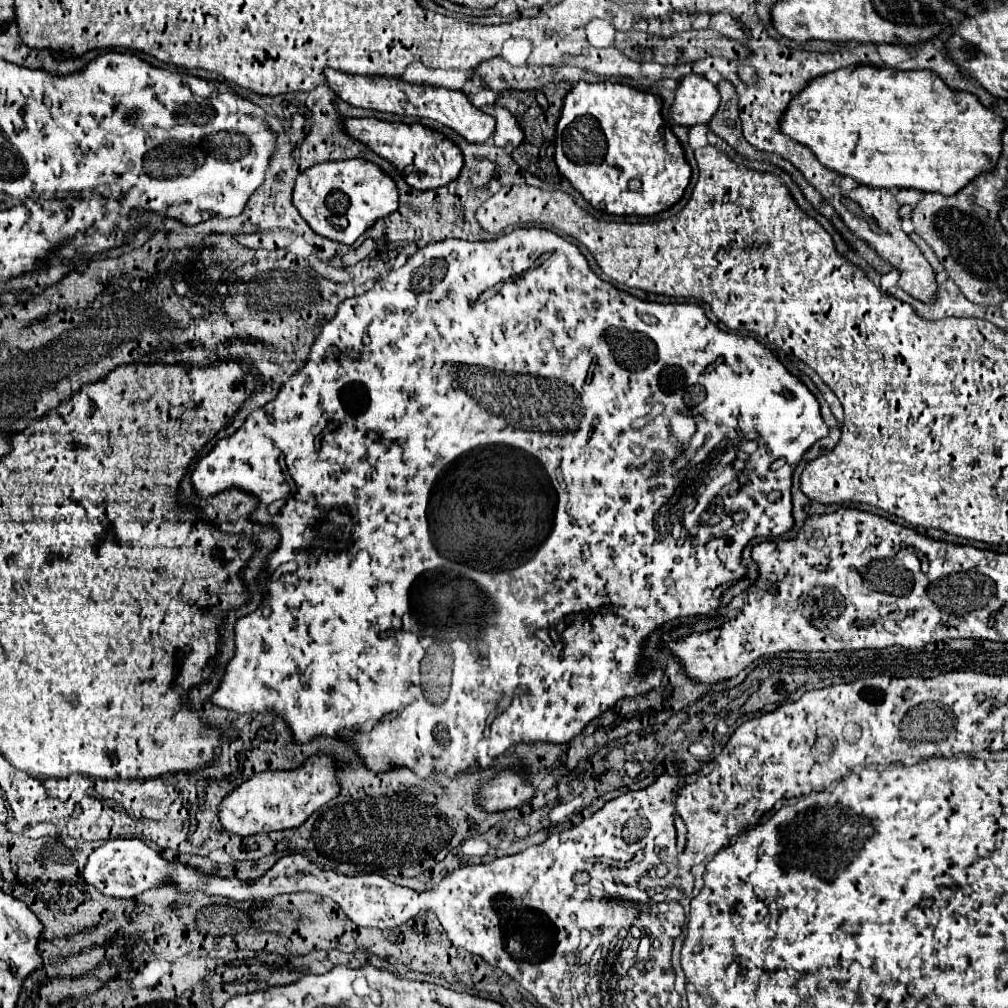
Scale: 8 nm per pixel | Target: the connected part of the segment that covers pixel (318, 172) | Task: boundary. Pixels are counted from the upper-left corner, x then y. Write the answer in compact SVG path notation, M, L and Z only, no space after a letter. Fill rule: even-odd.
M362 158L322 162L308 168L304 174L300 174L300 178L296 178L294 204L300 216L316 234L352 244L370 226L374 226L376 220L392 214L398 208L398 188L396 182L374 162ZM332 216L344 216L348 220L348 226L342 231L335 230L330 224Z

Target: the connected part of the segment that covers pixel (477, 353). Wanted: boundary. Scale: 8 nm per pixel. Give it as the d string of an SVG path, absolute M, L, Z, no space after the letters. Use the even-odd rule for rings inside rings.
M532 226L532 228L516 228L516 230L512 230L512 232L510 232L510 234L504 234L504 236L500 236L500 238L496 238L496 240L490 240L490 242L466 242L466 240L444 240L444 242L436 242L436 243L434 243L434 244L429 244L429 245L427 245L427 246L424 246L424 248L422 248L422 249L420 249L420 250L418 250L418 252L416 252L416 254L414 254L414 256L412 256L412 258L410 258L410 260L408 260L408 262L406 262L406 264L404 264L404 266L402 266L402 268L398 268L398 270L390 270L390 272L388 272L388 276L386 276L386 278L382 278L382 280L378 280L378 282L376 282L376 284L374 284L374 288L372 288L372 290L368 290L368 292L366 292L366 294L362 294L362 296L356 296L356 298L350 298L350 300L344 300L344 302L342 302L342 304L340 304L340 306L338 306L338 312L336 312L336 316L334 316L334 318L332 318L332 320L330 320L330 322L326 322L326 326L322 326L322 334L320 334L320 336L318 336L318 340L316 340L316 342L314 342L314 346L312 346L312 350L310 350L310 358L308 358L308 362L306 362L306 368L302 368L302 370L300 370L300 372L298 372L298 374L294 374L294 378L290 378L290 380L288 380L288 382L284 382L284 384L282 384L282 388L280 388L280 392L278 392L278 396L276 396L276 398L274 398L274 400L272 400L272 402L268 402L268 404L266 404L266 406L262 406L262 408L258 408L258 410L254 410L254 412L252 412L252 414L250 414L250 416L248 416L248 418L246 418L246 422L244 422L244 424L242 424L242 426L240 426L240 428L238 428L238 430L236 430L236 432L234 432L234 434L232 434L232 436L228 436L228 438L222 438L222 440L218 440L218 442L216 442L216 446L214 446L214 448L212 448L212 452L208 452L208 454L206 454L206 456L204 456L204 458L200 458L200 462L198 462L198 466L196 466L196 470L194 470L194 474L192 474L192 482L194 482L194 490L196 490L196 494L198 494L198 496L200 496L200 498L208 498L208 496L214 496L214 494L216 494L216 492L222 492L222 490L226 490L226 488L230 488L230 486L238 486L238 488L242 488L242 490L246 490L246 492L252 492L252 496L256 496L256 498L260 498L260 502L262 502L262 504L260 504L260 508L258 508L258 510L256 510L256 512L254 512L254 516L252 516L252 518L254 518L254 522L260 522L260 524L264 524L264 526L266 526L266 524L268 524L268 526L278 526L278 528L280 528L280 532L282 532L282 542L280 542L280 546L278 546L278 550L276 550L276 552L272 552L272 554L270 554L270 556L268 556L268 562L266 562L266 570L264 570L264 572L262 572L262 580L264 580L264 586L266 586L266 596L264 596L264 602L262 602L262 606L260 606L260 608L258 608L258 610L256 610L256 612L252 612L252 614L248 614L248 616L246 616L246 618L240 618L240 620L238 620L238 622L236 622L236 654L234 654L234 658L232 658L232 660L230 660L230 662L228 662L228 668L226 668L226 674L224 674L224 680L222 680L222 684L220 684L220 686L218 686L218 690L216 690L216 692L214 692L214 694L212 694L212 696L210 696L210 700L212 700L212 702L214 702L214 704L216 704L216 706L220 706L220 708L226 708L226 710L234 710L234 712L238 712L238 714L246 714L246 712L270 712L270 710L272 710L272 712L276 712L276 714L280 714L280 716L282 716L282 718L284 718L284 720L286 720L286 722L288 722L288 726L290 726L290 730L292 730L292 732L294 732L294 740L296 740L296 742L310 742L310 740L312 740L312 738L314 738L314 736L318 736L318 734L326 734L326 736L340 736L340 738L344 738L344 740L352 740L352 742L354 742L354 744L356 744L356 748L358 748L358 756L360 756L360 758L362 758L362 760L364 760L364 762L366 762L366 766L368 766L368 768L370 768L370 770L372 770L372 772L382 772L382 770L390 770L390 768L394 768L394 766L408 766L408 768L410 768L410 770L414 770L414 772L416 772L416 774L420 774L420 776L424 776L424 778L426 778L426 776L430 776L430 774L432 774L432 772L434 772L434 770L438 770L438 772L442 772L442 774L448 774L448 776L456 776L456 774L460 774L460 772L468 772L468 770L470 770L470 772L474 772L474 770L478 770L478 768L486 768L486 766L490 766L490 762L492 762L492 760L494 760L494 756L498 756L498 754L504 754L504 752L506 752L506 750L508 750L508 748L510 748L510 746L514 746L514 744L518 744L518 742L538 742L538 740L544 740L544 742L554 742L554 744L566 744L566 742L570 742L570 740L572 740L572 738L574 738L574 736L578 736L578 734L580 734L580 732L582 732L582 730L584 730L584 726L586 726L586 724L588 724L588 722L590 722L590 720L594 720L594 718L596 718L596 716L600 716L600 714L604 714L604 712L606 712L606 710L610 710L610 708L614 708L614 706L616 706L616 702L618 702L618 700L620 700L620 698L626 698L626 696L636 696L636 694L644 694L644 692L648 692L648 690L650 690L650 688L656 688L656 686L658 686L658 684L660 684L660 682L662 682L662 672L660 672L660 670L650 670L650 674L648 674L648 676L640 676L640 674L638 674L638 664L640 664L640 660L642 660L642 648L644 648L644 640L646 640L646 636L648 636L648 634L650 634L650 632L652 632L652 630L656 630L656 628L658 628L658 626L660 626L660 624L664 624L664 622L666 622L666 620L672 620L672 618L680 618L680 616L692 616L692 614L708 614L708 612L710 612L710 610L716 610L716 608L718 608L718 602L720 602L720 592L722 592L722 590L726 590L726 588L728 588L728 584L730 584L730 586L732 586L732 584L734 584L734 582L736 582L736 580L738 580L738 578L742 578L742 576L744 576L744 572L746 572L746 568L744 568L744 566L742 566L742 564L740 564L740 552L742 552L742 550L744 550L744 546L746 546L746 544L748 544L748 542L750 542L750 540L752 540L752 538L756 538L756 536L778 536L778 534L784 534L784 532L788 532L788 530L790 530L790 528L792 528L792 526L794 526L794 520L792 520L792 498L790 498L790 486L792 486L792 474L776 474L776 472L768 472L768 474L766 474L766 472L764 472L764 470L766 470L766 466L772 466L772 462L774 462L774 460L778 460L778 458L782 458L782 456L784 456L784 458L786 458L786 460L788 460L788 462L792 462L792 468L794 468L794 466L796 466L796 464L798 464L798 462L800 462L800 460L802 460L802 454L804 454L804 452L806 452L806 450L808 450L808 448L810 448L810 446L812 446L812 444L814 444L814 442L816 442L816 440L820 440L820 438L824 438L824 436L826 436L826 434L828 434L828 428L826 428L826 424L824 424L824 420L822 420L822 416L820 416L820 406L818 406L818 400L816 400L816 398L814 398L814 396L812 396L812 392L810 392L810 390L808 390L808 388L806 388L806 386L804 386L804 384L802 384L802 382L800 382L800 380L798 380L798 378L796 378L796 376L792 376L792 374L790 374L790 372L788 372L788 370L786 370L786 368L784 368L784 364L782 364L782 362L780 362L780 360L778 360L778 358L776 358L776 356L774 356L774 352L772 352L772 350L768 350L768 348L766 348L766 346L762 346L762 344L760 344L760 342L758 342L758 340L756 340L756 338L750 338L750 336L748 336L748 338L742 338L742 336L738 336L738 334L730 334L730 332L724 332L724 330L720 330L720 328L718 328L718 326L716 326L716 324L712 324L712 322L710 322L710 320L708 320L708 316L706 316L706 314L704 314L704 310L702 310L702 306L698 306L698 304L692 304L692 302L680 302L680 304L660 304L660 302L646 302L646 300L640 300L640 298L636 298L636 296L632 296L632 294L628 294L628 292L624 292L624 290L618 290L618 288L616 288L616 286L612 286L612 284L610 284L610 282L604 282L604 280L600 280L600 278L598 278L598 276L596 276L596 274L594 274L594 272L592 272L592 270L590 270L590 266L588 266L588 260L586 260L586 258L584 258L584 254L582 254L582 252L580 252L580 248L578 248L578 246L576 246L576 244L572 244L572 242L568 242L568 240L564 240L564 238L562 238L562 236L558 236L558 234L556 234L556 232L550 232L550 230L544 230L544 228L538 228L538 226ZM416 258L420 258L420 262L424 262L424 266L420 266L420 270L416 270ZM656 404L662 404L662 406L664 406L664 414L666 414L666 418L664 418L664 414L660 414L660 416L656 416L656 418L650 418L650 422L648 422L648 424L644 424L644 426L642 426L642 428L636 428L636 420L638 420L638 418L646 418L646 416L650 416L650 414L652 414L652 410L654 410L654 406L656 406ZM340 414L342 414L342 416L348 416L348 422L340 422L340 430L330 430L330 428L332 428L332 426L334 426L334 424L336 424L336 420L338 420L338 418L340 418ZM716 424L724 424L724 432L732 432L732 442L742 442L742 444L744 444L744 442L748 442L748 440L754 440L754 442L756 442L756 440L758 440L758 442L760 442L760 482L752 482L752 494L748 494L748 496L746 496L746 500L744 500L744 504L742 504L742 508L740 508L740 510L742 510L742 512L746 512L746 518L744 518L744 520L742 520L742 522L738 522L738 524L734 524L734 522L732 522L732 524L730 524L730 526L728 526L728 528L726 528L726 530L724 530L724 534L710 534L710 532L704 532L704 524L696 524L696 526L684 526L684 518L686 518L686 516L688 516L688 514L690 514L690 512L692 512L692 510L694 510L694 506L696 506L696 502L698 502L698 498L696 498L696 496L694 496L694 490L678 490L678 488L676 488L676 486L678 486L678 478L676 478L676 474L678 474L678 472L680 472L680 468L684 468L684 466L686 466L686 464L688 464L688 462L690 462L690 460L692 460L692 456L694 456L694 452L696 452L696 450L698 450L698 446L700 446L700 444L702 444L702 440L700 440L700 438L694 438L694 436L696 436L696 434L706 434L706 436L708 436L708 434L710 434L710 430L712 430L712 426L716 426ZM324 428L328 428L328 430L330 430L330 432L326 432L326 434L324 434L324 436L322 436L322 440L320 440L320 444L316 444L316 438L318 438L318 436L320 436L320 432L322 432L322 430L324 430ZM634 444L636 444L636 446L640 446L640 448L642 448L642 450L644 450L644 452L642 452L642 454L634 454L634 452L632 452L632 446L634 446ZM280 454L284 454L284 460L286 460L286 466L288 466L288 472L290 472L290 476L292 476L292 480L294 480L294 486L296 486L296 494L294 494L294 496L292 496L292 498L288 498L288 502L286 502L286 504L284 504L284 508L282 508L282 512L280 512L280 514L276 514L276 516L270 516L270 514L268 514L268 504L270 504L270 502L274 502L274 500L280 500L280 499L282 499L282 498L286 498L286 496L287 496L287 495L288 495L288 494L289 494L289 492L290 492L290 486L289 486L289 484L288 484L288 480L287 480L287 477L286 477L286 475L285 475L285 474L284 474L284 472L282 472L282 470L280 470L280 464L278 464L278 456L280 456ZM476 458L480 458L480 462L484 462L484 478L480 478L480 474L476 474L476 478L472 478L472 472L476 472L476 470L474 470L474 466L476 466ZM766 478L768 478L768 480L772 480L772 484L770 484L770 486L768 486L768 490L762 490L762 488L766 488L766 486L764 486L764 484L762 484L762 482L764 482L764 480L766 480ZM331 510L337 510L337 511L339 511L339 512L341 512L341 513L342 513L342 514L345 514L345 515L346 515L346 516L348 516L348 517L349 517L349 518L358 518L358 522L360 522L360 520L362 520L362 522L360 522L360 524L358 524L358 526L356 526L356 528L354 528L354 536L352 536L352 544L350 544L350 548L346 548L346 550L342 550L342 552L322 552L322 554L320 554L320 558L318 558L318 560L316 560L316 562L308 562L308 552L310 552L310 544L312 544L312 536L314 536L314 534L312 534L312 524L314 524L314 522L316 522L316 520L318 520L318 525L320 525L320 526L321 526L321 525L322 525L322 524L324 524L324 523L327 523L327 522L328 522L328 521L327 521L327 514L328 514L328 512L329 512L329 511L331 511ZM654 516L656 516L656 520L658 520L658 528L662 528L662 540L660 540L660 542L658 542L658 544L654 544L654 542L656 542L656 540L658 540L658 532L656 532L656 522L654 522ZM472 542L474 542L474 544L476 544L476 554L472 554L472 550L470 550L470 544L472 544ZM348 550L350 550L350 552L352 552L352 554L360 554L360 558L348 558ZM286 562L296 562L296 566L298 566L298 568L296 568L296 570L294 570L294 572L282 572L282 574L276 574L276 572L278 572L278 570L280 570L280 566L282 566L282 564L286 564ZM408 586L412 586L412 606L408 606ZM558 620L564 620L564 624L566 624L566 626L564 626L564 630L562 630L562 632L560 632L560 634L556 634L556 632L554 632L554 634L552 634L552 632L548 632L548 630L550 630L550 628L552 628L552 624L556 624L556 622L558 622ZM440 642L446 642L446 644L448 644L448 646L450 646L450 650L452 650L452 658L442 658L442 660L440 660L440 664L442 664L442 666L448 666L448 662L450 662L450 676L452 676L452 678L450 678L450 686L448 686L448 670L430 670L430 668L432 668L432 666L430 666L430 664L434 664L434 660L432 660L432 656L430 656L430 654L426 654L426 650L428 650L428 646L432 646L432 644L440 644ZM512 676L516 676L516 684L518 684L518 686L516 686L516 694L514 694L514 698L512 698L512 702L510 702L510 710L504 710L504 712L510 712L510 716L500 716L500 722L502 722L502 724L504 724L504 726L506 726L506 728L504 728L504 734L502 734L502 732L500 732L500 736L498 736L498 732L496 732L496 736L494 736L494 738L492 738L492 734L490 734L490 732L488 732L488 736L484 736L484 728L486 728L486 718L488 718L488 714L490 714L490 712L494 712L494 710L496 710L496 706L498 706L498 700L500 700L500 698L502 698L502 678L504 678L504 680L506 680L506 678L512 678ZM322 718L324 718L324 720L326 720L326 722L328 722L328 726L320 726L320 722L322 722Z

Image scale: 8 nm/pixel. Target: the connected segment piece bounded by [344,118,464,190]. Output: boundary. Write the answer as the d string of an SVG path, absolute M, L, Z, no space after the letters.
M352 118L344 122L344 128L348 130L348 134L360 138L360 142L364 142L376 154L392 162L400 172L404 172L406 166L412 166L414 170L410 176L406 176L406 182L416 190L432 190L446 186L460 176L460 170L464 166L464 156L460 148L442 132L426 128L422 124L382 122L376 118Z

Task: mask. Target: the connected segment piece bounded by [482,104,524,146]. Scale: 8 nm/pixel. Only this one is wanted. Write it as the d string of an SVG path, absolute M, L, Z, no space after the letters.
M496 104L494 106L482 106L482 110L496 118L496 130L492 134L496 146L506 146L506 144L520 146L520 142L524 140L524 130L518 124L514 114L510 114L506 108L496 106Z

